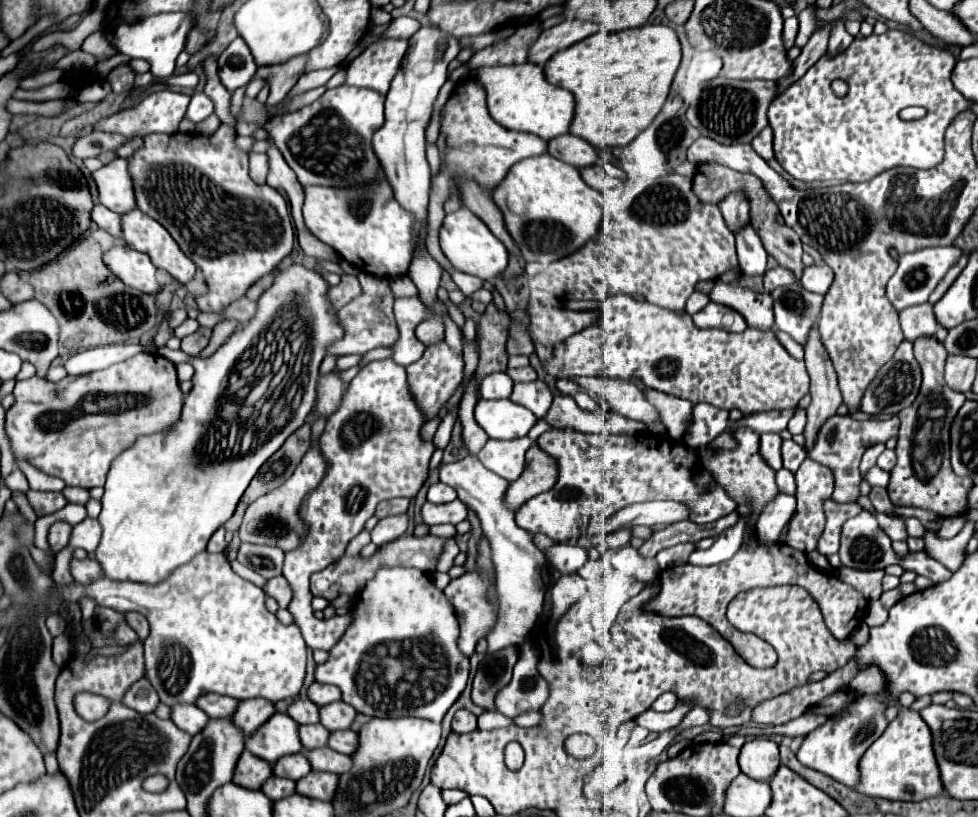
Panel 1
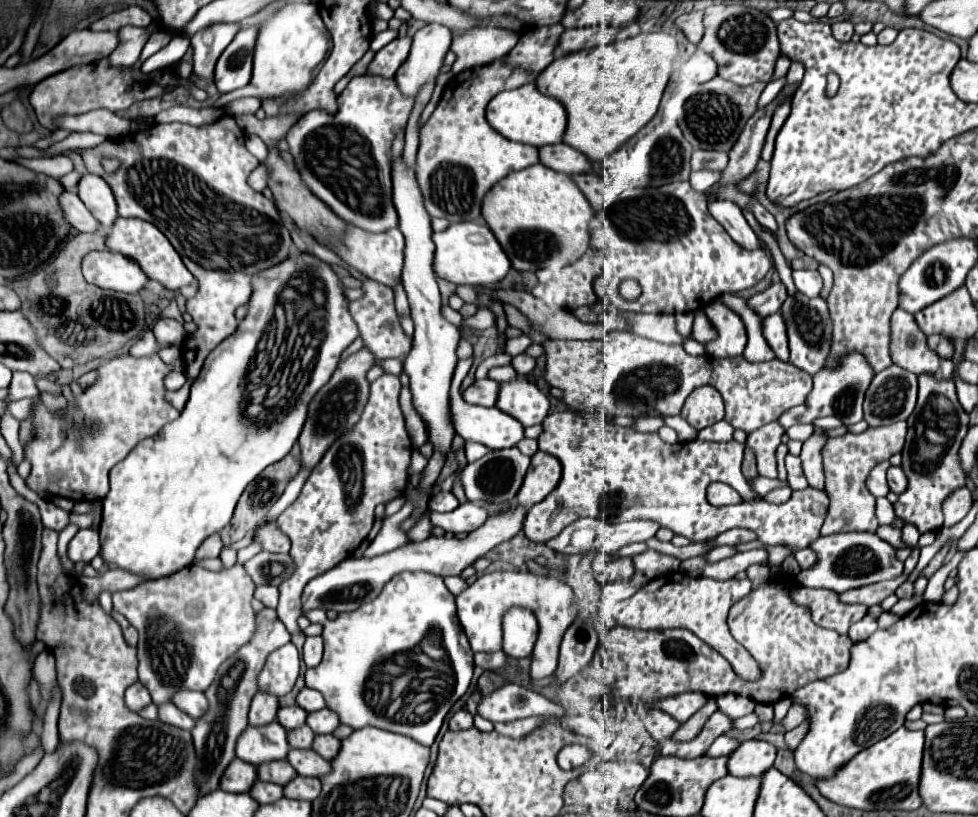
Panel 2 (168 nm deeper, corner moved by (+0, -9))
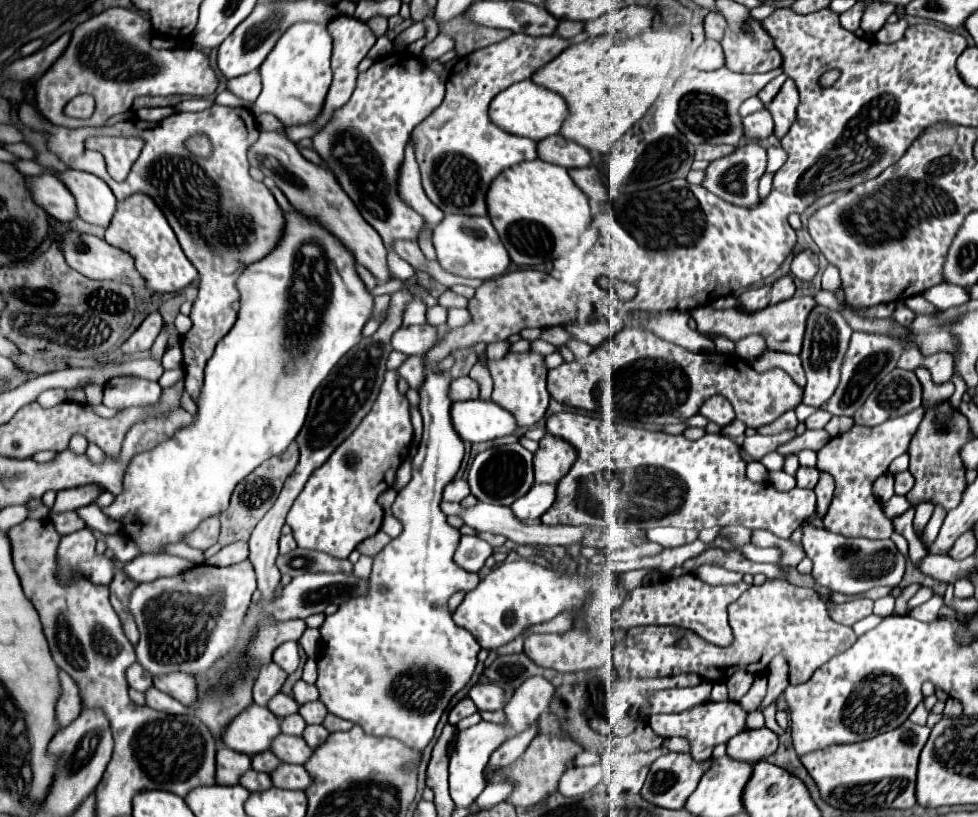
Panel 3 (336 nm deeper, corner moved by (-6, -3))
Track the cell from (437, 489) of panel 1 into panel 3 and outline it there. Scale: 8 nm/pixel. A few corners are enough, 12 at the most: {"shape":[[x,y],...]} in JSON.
{"shape":[[452,480],[446,484],[442,500],[462,502],[470,494],[468,482]]}

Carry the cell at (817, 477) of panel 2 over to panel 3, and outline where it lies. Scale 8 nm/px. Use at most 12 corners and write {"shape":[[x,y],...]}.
{"shape":[[820,472],[814,492],[818,512],[830,506],[834,480],[828,472]]}

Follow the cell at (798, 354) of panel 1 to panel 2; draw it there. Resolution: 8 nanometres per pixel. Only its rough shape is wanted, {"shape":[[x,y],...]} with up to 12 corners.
{"shape":[[780,312],[762,320],[762,336],[788,362],[788,334]]}

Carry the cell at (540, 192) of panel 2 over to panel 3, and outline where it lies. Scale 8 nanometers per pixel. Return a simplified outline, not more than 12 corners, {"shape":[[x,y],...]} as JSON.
{"shape":[[568,170],[496,176],[486,204],[518,266],[554,262],[592,222]]}

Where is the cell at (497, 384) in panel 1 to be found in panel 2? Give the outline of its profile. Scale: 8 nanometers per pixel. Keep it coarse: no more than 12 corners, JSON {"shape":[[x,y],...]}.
{"shape":[[476,380],[462,392],[468,404],[494,406],[498,382]]}

